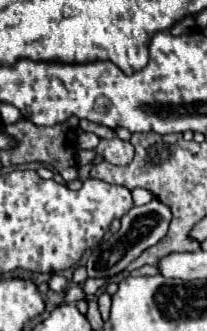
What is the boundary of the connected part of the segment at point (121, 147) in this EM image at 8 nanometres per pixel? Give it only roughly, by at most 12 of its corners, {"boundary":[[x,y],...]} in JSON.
{"boundary":[[120,138],[100,140],[96,154],[110,164],[126,166],[134,146]]}

